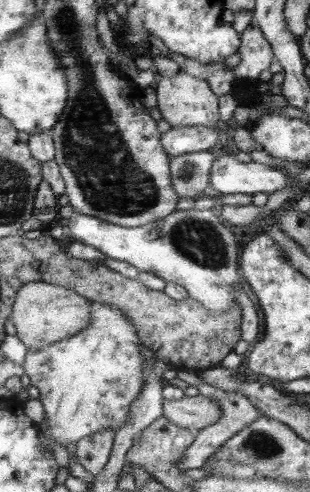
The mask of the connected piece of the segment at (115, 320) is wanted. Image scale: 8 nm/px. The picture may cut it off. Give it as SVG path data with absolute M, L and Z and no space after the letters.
M93 302L91 324L78 335L59 341L44 349L30 349L26 356L24 373L30 377L30 384L40 391L39 400L45 409L46 420L39 425L42 445L52 452L53 447L44 439L52 438L60 446L78 442L94 435L98 431L114 431L114 435L130 421L132 403L140 397L147 384L146 371L144 371L141 339L138 327L127 318L119 307L107 303Z

